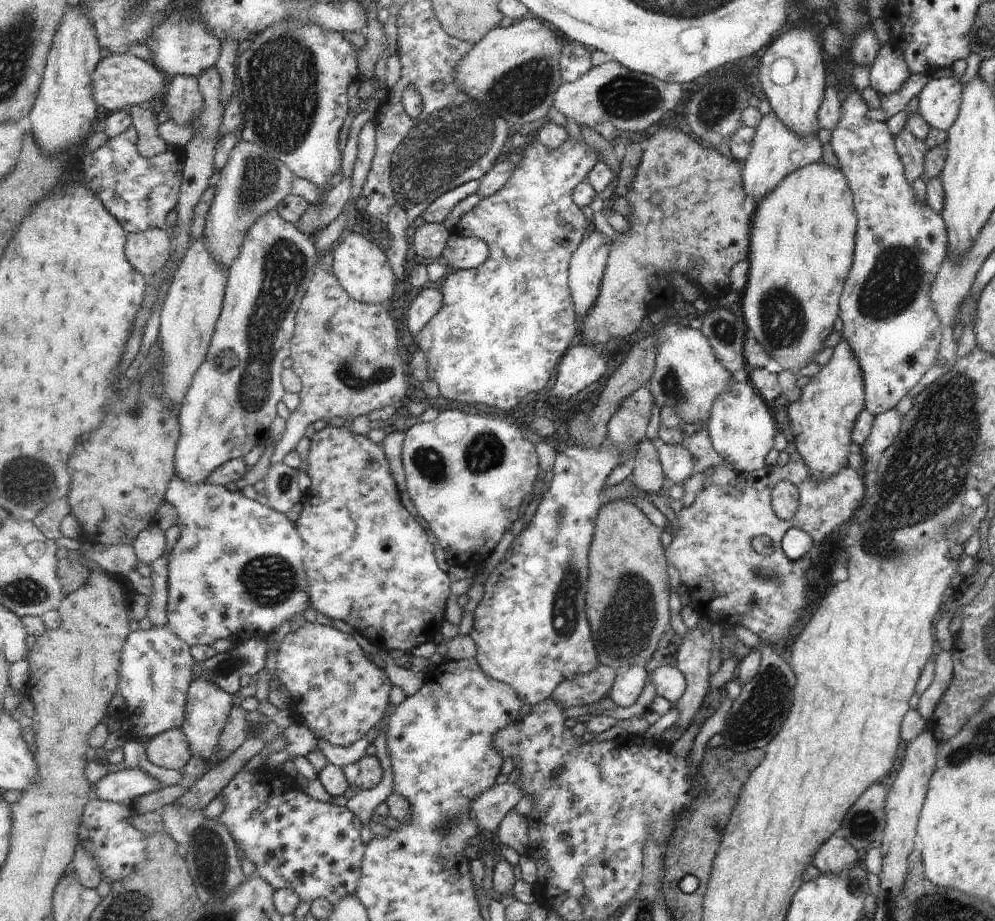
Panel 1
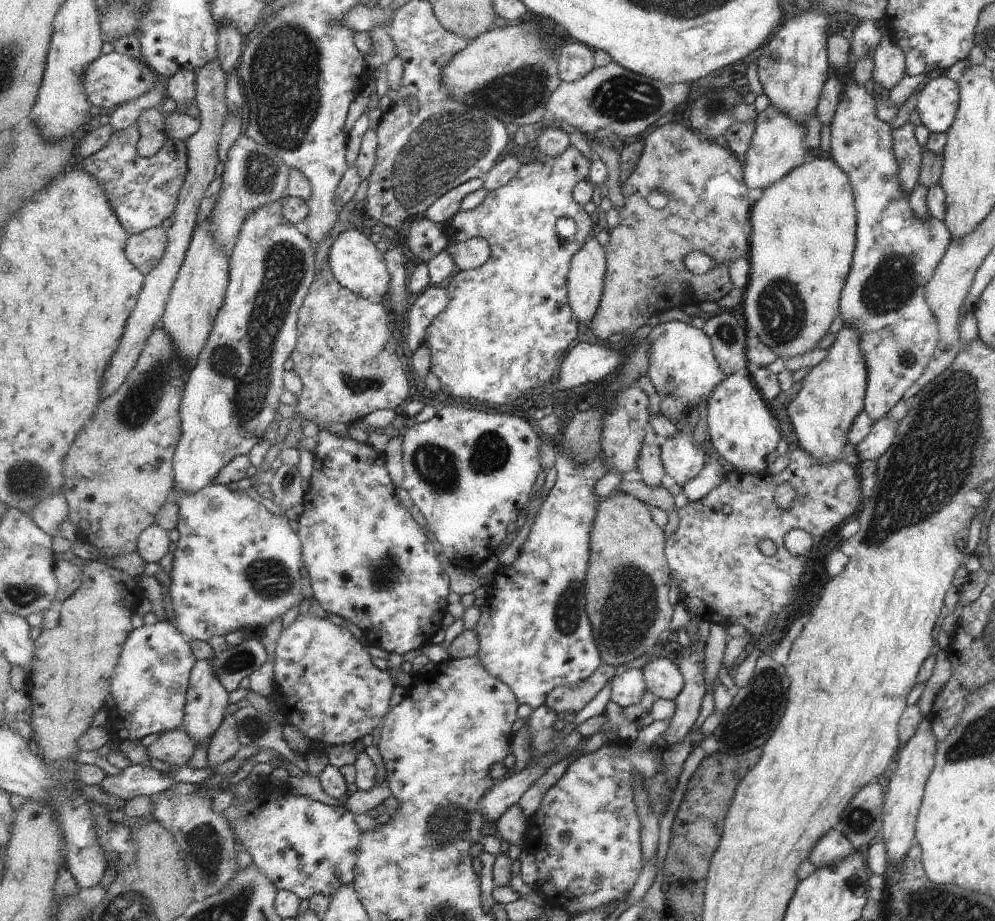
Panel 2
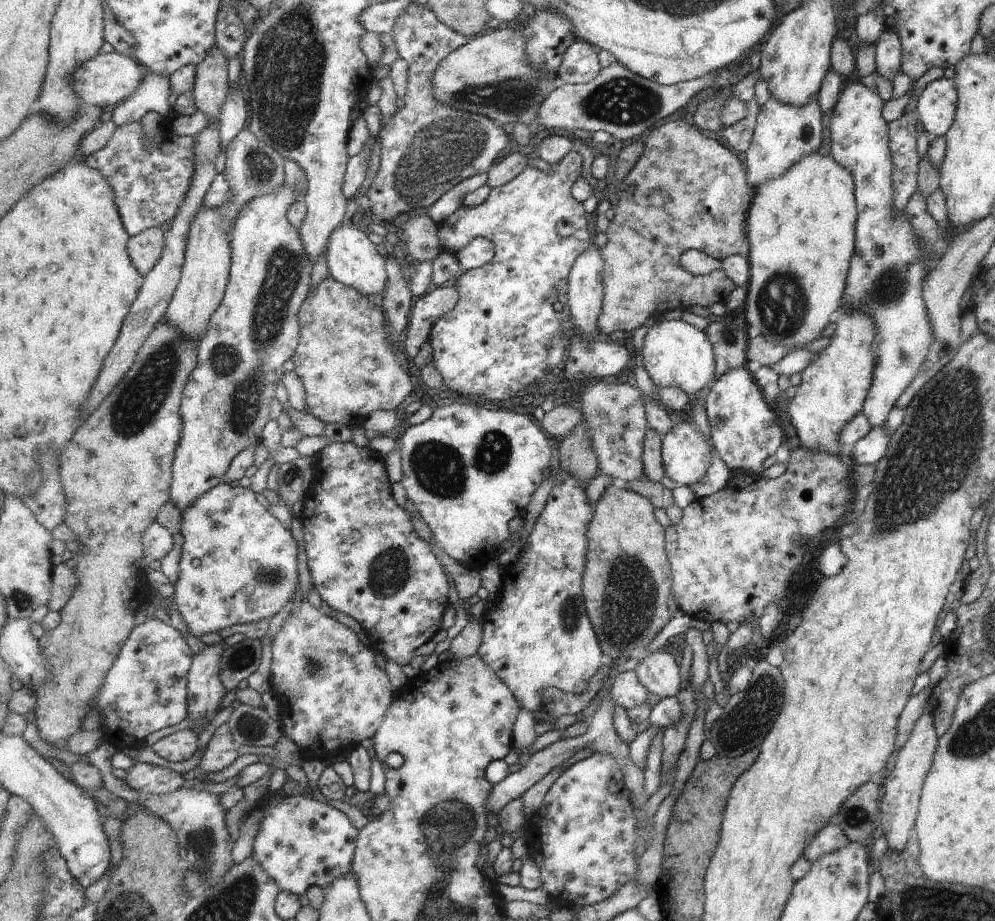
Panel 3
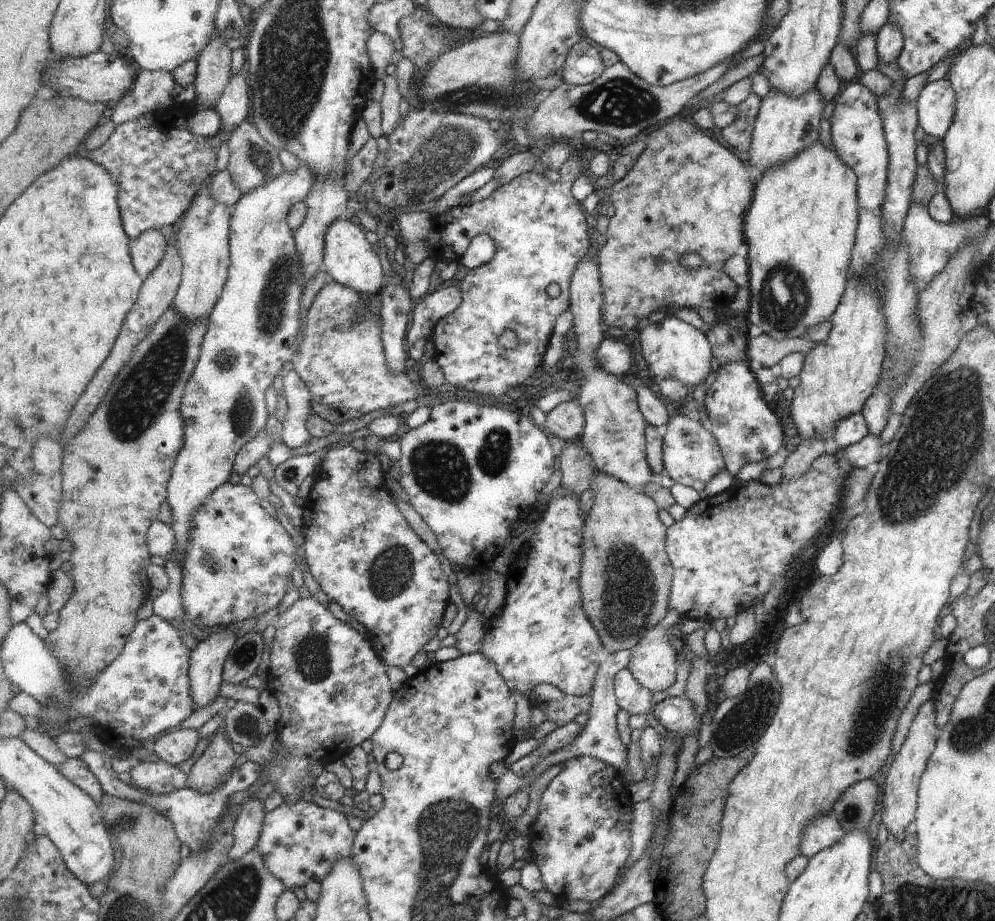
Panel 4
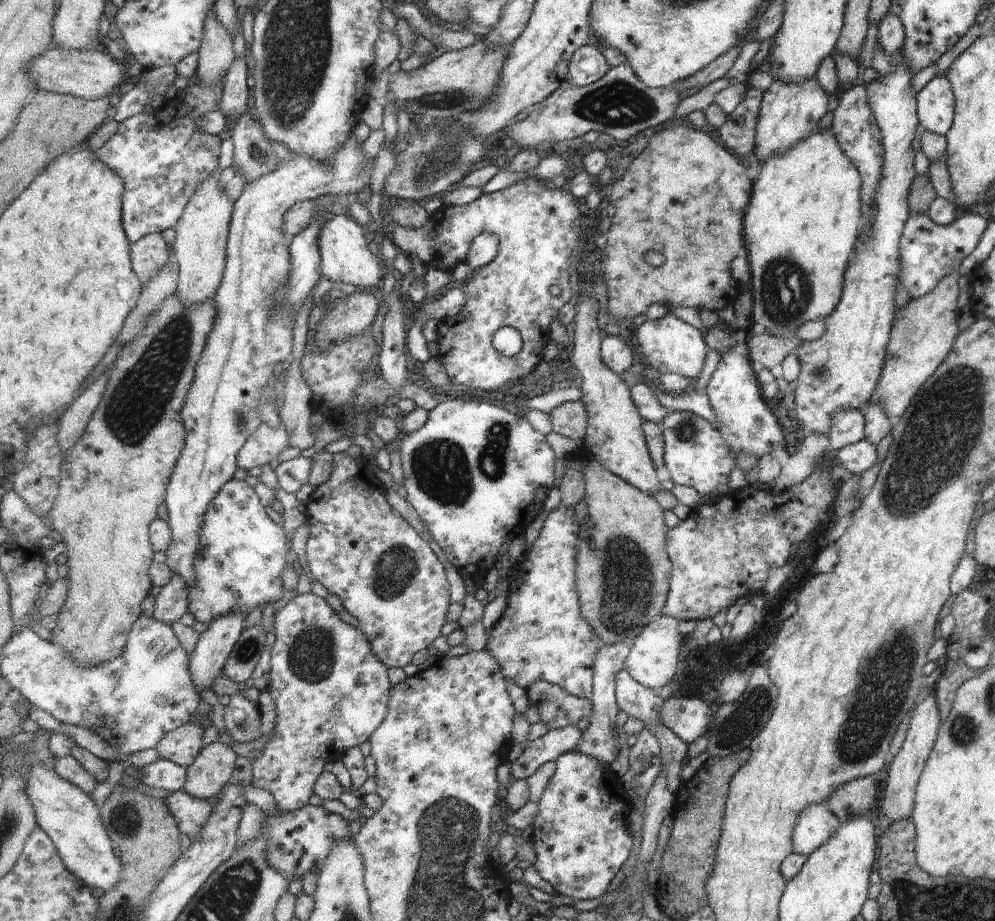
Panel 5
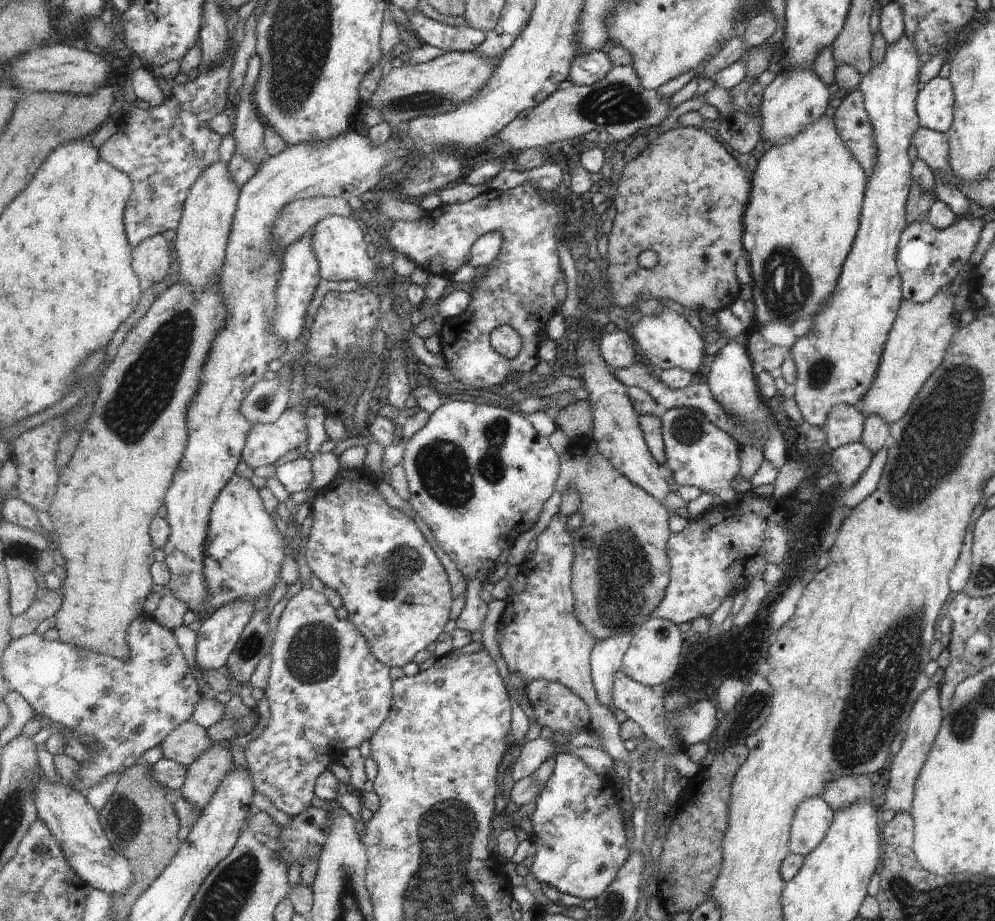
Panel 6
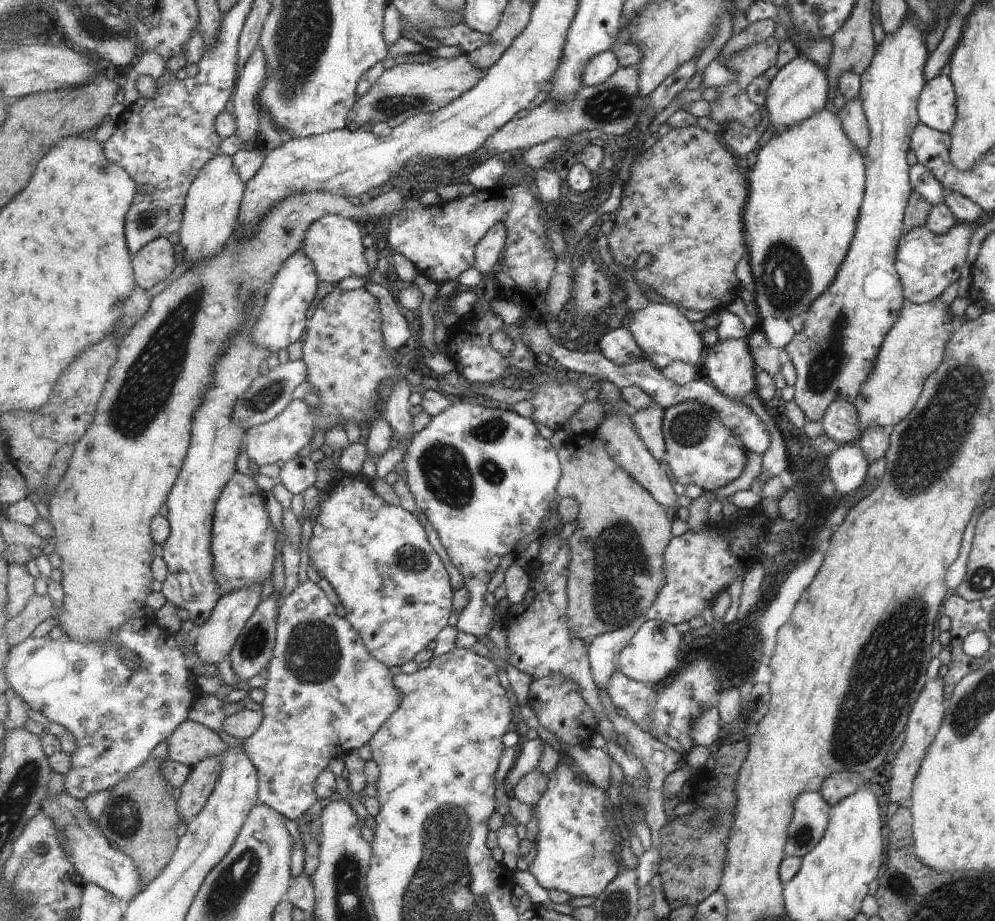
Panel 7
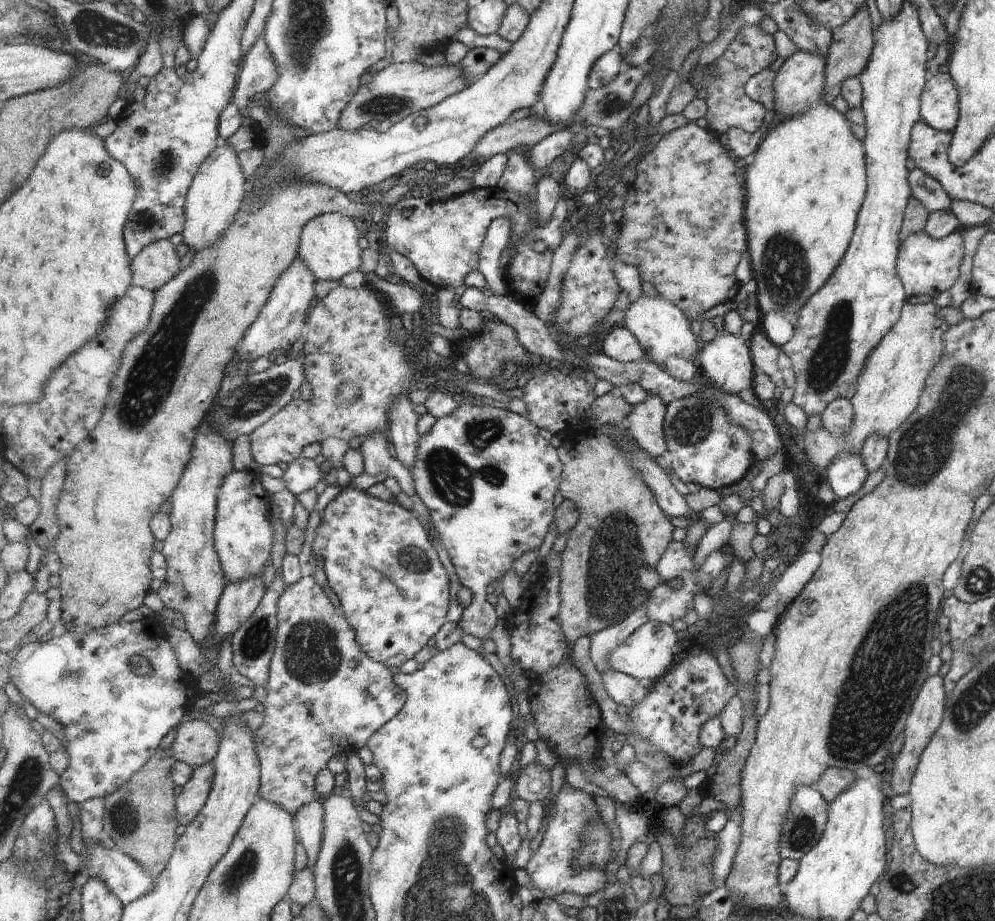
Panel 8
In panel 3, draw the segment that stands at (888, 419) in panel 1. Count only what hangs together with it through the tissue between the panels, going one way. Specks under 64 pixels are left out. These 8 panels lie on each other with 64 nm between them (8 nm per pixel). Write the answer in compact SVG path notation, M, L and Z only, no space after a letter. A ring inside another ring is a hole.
M884 426L870 428L869 433L863 436L855 445L851 446L849 456L854 465L874 465L883 458L890 436Z

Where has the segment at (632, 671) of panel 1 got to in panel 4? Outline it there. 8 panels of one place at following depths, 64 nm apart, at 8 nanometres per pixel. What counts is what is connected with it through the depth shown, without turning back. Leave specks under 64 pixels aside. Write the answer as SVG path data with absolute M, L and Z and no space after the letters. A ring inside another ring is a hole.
M627 668L619 671L614 680L616 697L619 706L633 714L652 714L656 704L653 704L653 693L643 686Z

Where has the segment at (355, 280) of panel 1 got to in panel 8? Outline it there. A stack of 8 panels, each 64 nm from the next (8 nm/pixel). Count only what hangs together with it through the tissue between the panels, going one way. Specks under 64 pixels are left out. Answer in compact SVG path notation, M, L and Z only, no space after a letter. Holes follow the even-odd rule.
M325 213L307 223L301 236L299 257L321 280L341 280L345 274L355 270L361 272L362 252L359 246L361 232L355 226L353 218L341 213Z

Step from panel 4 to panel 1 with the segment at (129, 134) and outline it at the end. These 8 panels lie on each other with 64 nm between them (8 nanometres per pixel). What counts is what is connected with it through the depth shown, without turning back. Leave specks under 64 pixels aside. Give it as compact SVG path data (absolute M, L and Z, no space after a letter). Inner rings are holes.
M132 127L121 136L108 139L101 148L83 155L84 182L98 193L97 196L128 233L166 230L167 216L179 205L185 168L183 148L167 144L169 148L163 154L145 158L139 154L137 144L139 134Z

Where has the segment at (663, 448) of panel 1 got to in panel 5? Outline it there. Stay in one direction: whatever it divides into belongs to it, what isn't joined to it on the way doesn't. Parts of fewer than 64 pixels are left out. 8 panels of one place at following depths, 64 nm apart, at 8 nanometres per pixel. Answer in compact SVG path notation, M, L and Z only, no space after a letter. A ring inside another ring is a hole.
M672 411L667 418L661 423L664 432L664 459L666 468L671 474L671 479L677 485L687 485L699 491L701 496L713 496L730 494L728 484L729 474L733 471L733 455L729 450L729 446L722 439L722 434L718 432L703 417L690 413L689 411Z

